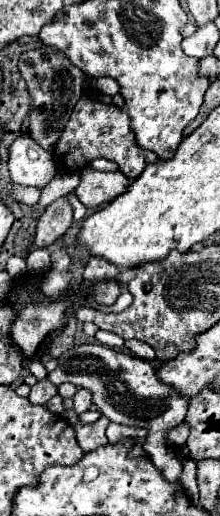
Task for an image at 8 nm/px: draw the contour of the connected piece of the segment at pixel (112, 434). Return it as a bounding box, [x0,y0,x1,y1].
[107,423,147,443]

